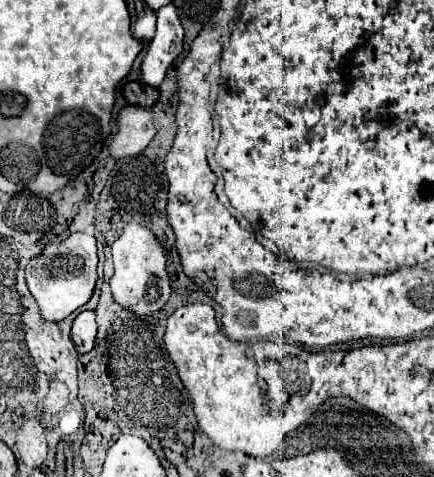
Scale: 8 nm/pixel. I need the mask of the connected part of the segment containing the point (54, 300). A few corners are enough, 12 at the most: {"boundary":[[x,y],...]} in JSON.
{"boundary":[[75,232],[25,266],[39,312],[61,322],[87,304],[97,246]]}

